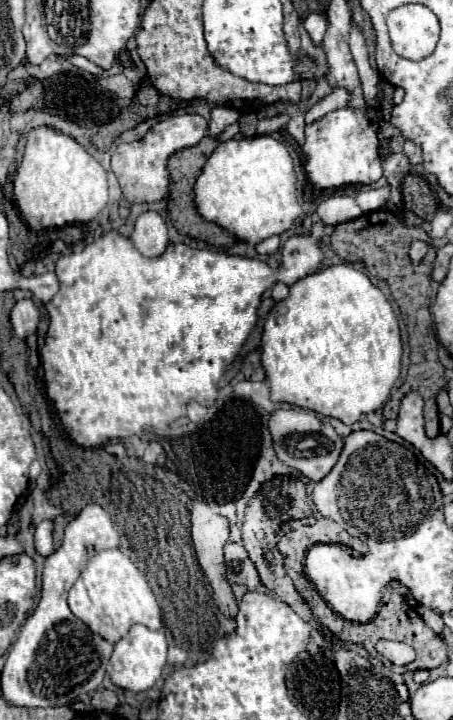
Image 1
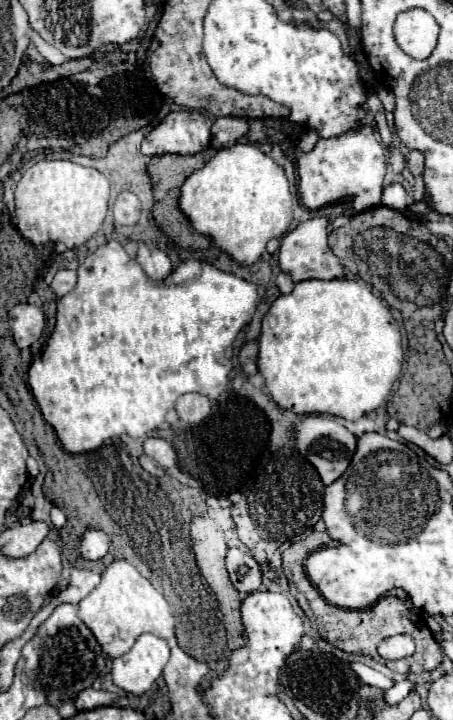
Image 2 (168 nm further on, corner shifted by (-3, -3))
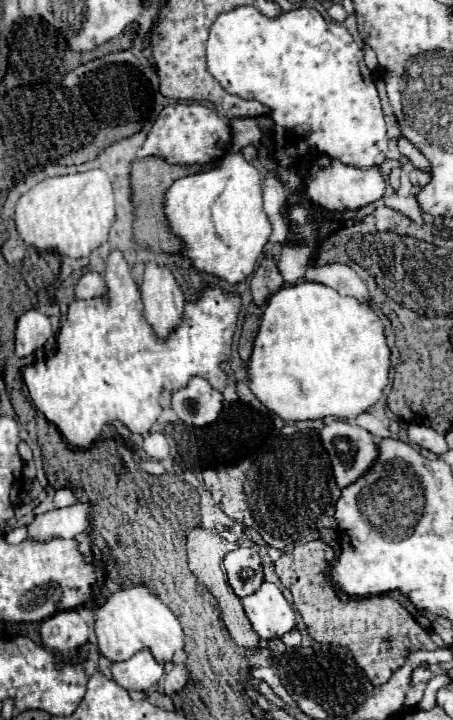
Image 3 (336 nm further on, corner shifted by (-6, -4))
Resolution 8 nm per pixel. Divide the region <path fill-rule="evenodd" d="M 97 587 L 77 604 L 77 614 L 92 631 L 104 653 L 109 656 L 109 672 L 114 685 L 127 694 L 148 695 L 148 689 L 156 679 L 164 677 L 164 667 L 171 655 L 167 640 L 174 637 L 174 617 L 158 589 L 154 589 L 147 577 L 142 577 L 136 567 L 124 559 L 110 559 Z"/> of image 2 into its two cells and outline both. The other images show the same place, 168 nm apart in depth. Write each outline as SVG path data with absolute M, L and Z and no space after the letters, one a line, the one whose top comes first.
M110 559L97 587L77 604L77 614L92 631L109 660L128 653L143 633L170 640L174 637L174 617L158 589L136 567L124 559Z
M143 633L128 653L110 661L112 681L127 694L148 695L156 679L164 677L163 670L170 655L167 640Z

